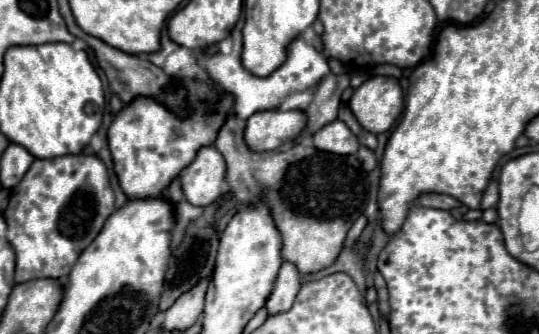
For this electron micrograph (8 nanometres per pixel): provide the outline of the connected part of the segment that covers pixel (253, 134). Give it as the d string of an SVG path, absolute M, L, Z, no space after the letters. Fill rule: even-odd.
M258 111L248 119L244 139L252 151L280 149L286 141L292 143L306 129L306 121L308 117L304 111Z

